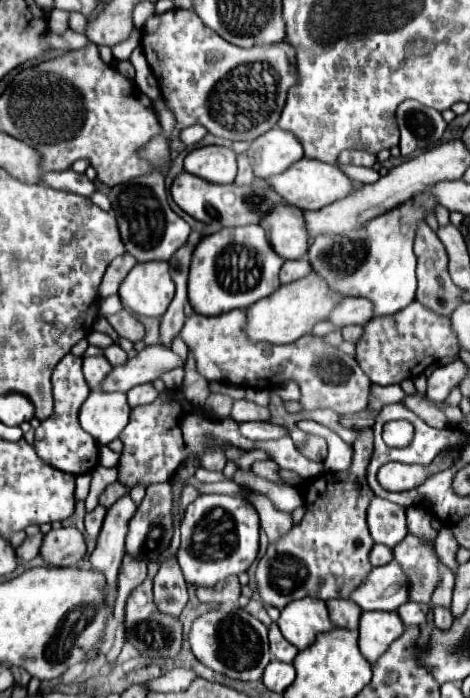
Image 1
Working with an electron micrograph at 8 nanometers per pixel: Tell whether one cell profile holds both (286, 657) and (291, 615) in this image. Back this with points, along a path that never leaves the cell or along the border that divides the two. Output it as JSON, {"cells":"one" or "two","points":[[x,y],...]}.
{"cells":"two","points":[[277,622],[277,625],[279,626],[279,629],[281,630],[283,637],[285,637],[285,639],[287,639],[289,643],[292,643],[299,650]]}

